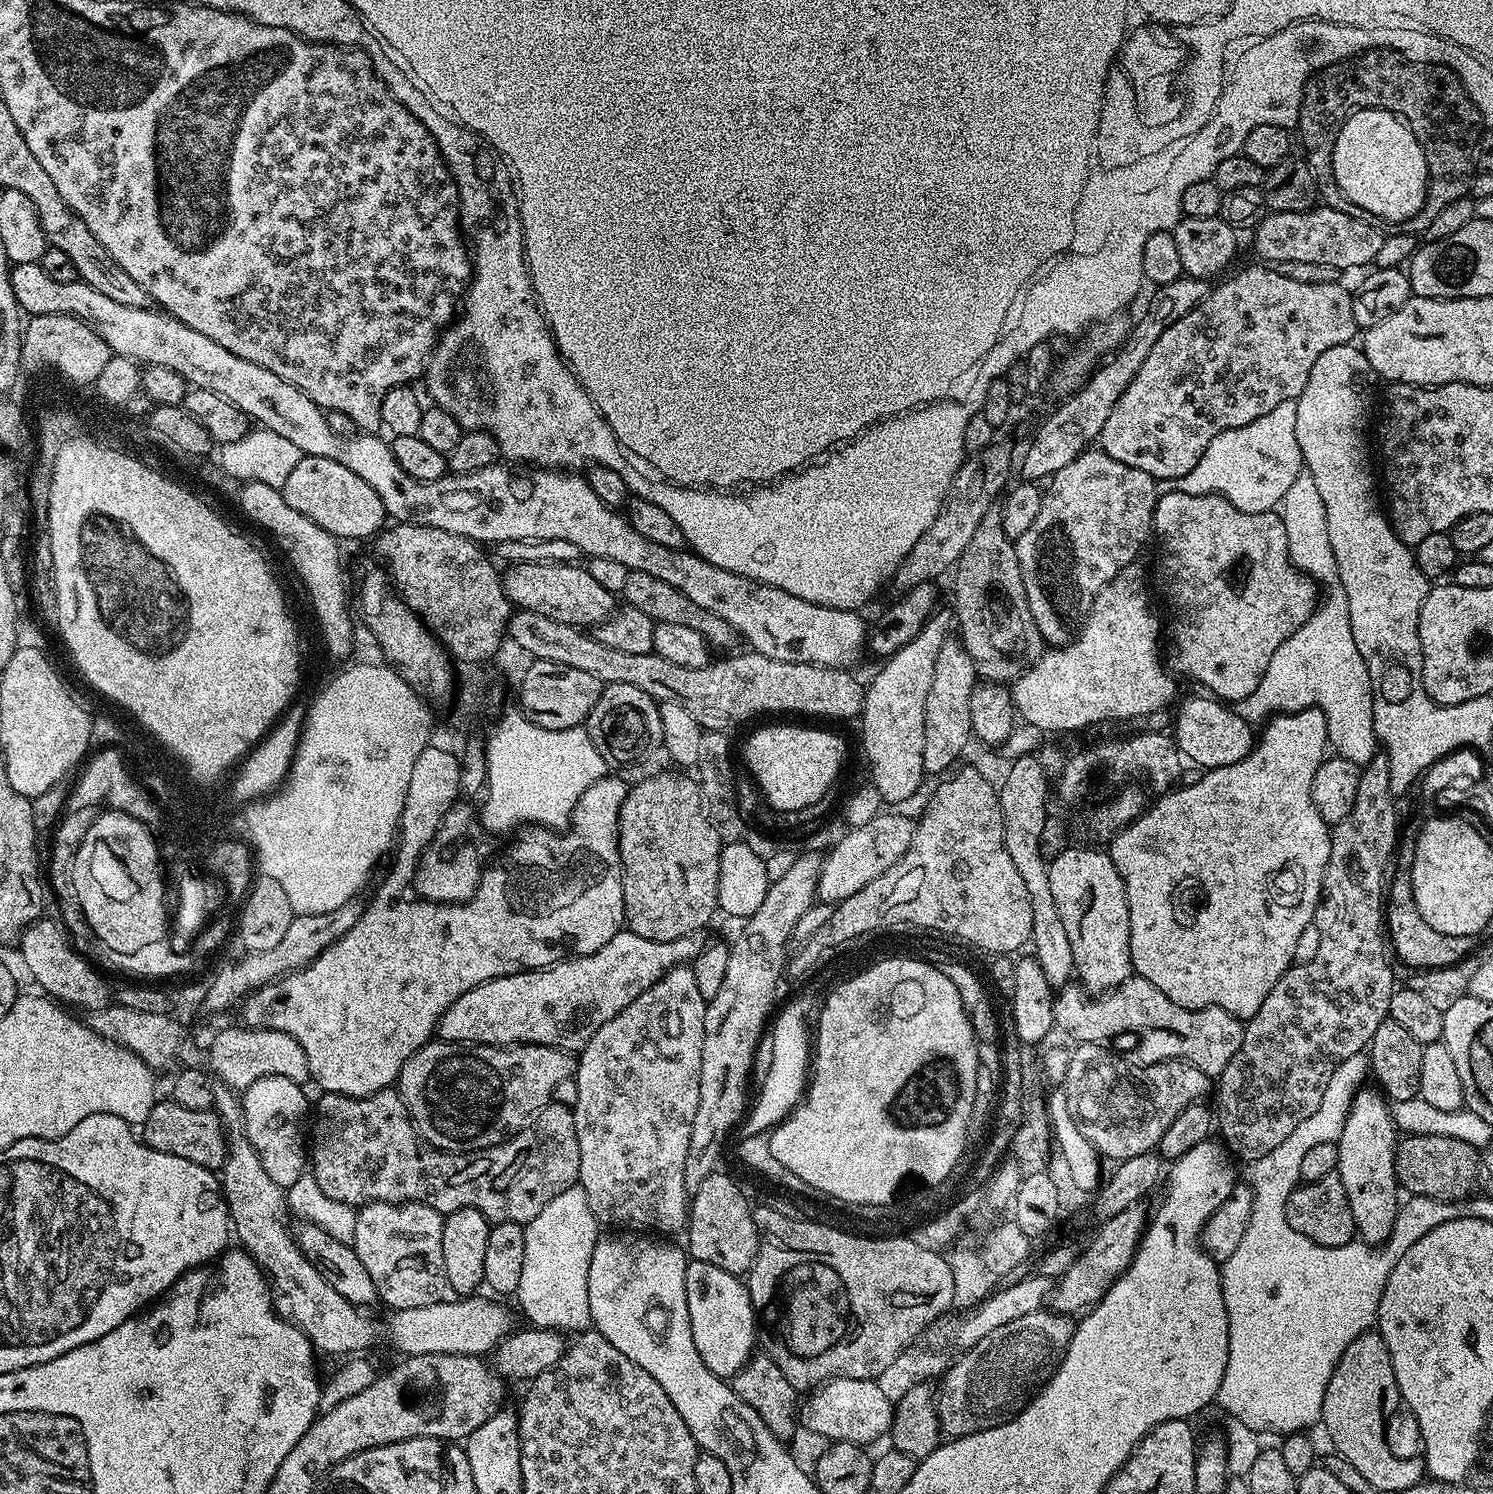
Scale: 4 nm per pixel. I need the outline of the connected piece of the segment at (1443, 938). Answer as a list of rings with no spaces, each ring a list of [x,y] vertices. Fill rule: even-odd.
[[[1408,858],[1397,863],[1396,873],[1392,875],[1392,882],[1386,893],[1386,936],[1395,959],[1397,956],[1402,963],[1409,964],[1412,970],[1454,966],[1473,955],[1473,937],[1442,934],[1442,930],[1434,930],[1434,926],[1429,926],[1426,918],[1418,914],[1412,885],[1412,862]]]

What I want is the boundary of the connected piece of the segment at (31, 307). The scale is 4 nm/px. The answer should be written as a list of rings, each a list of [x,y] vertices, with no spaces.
[[[37,262],[35,264],[18,264],[12,269],[12,285],[14,286],[14,294],[18,298],[21,309],[25,313],[32,316],[38,315],[68,315],[76,316],[84,321],[106,342],[109,350],[115,355],[125,356],[136,361],[141,366],[153,364],[154,366],[167,366],[168,369],[174,370],[178,374],[182,374],[182,378],[191,385],[192,388],[201,388],[202,390],[210,390],[210,394],[218,394],[218,398],[226,398],[226,402],[230,402],[234,406],[238,406],[238,410],[242,410],[249,421],[255,422],[261,428],[268,428],[274,434],[282,434],[282,438],[287,438],[289,442],[294,442],[294,446],[298,446],[298,450],[305,456],[313,456],[314,458],[330,458],[330,462],[339,462],[340,465],[346,466],[346,470],[354,470],[354,474],[358,474],[358,478],[362,478],[362,482],[367,482],[373,489],[374,494],[378,494],[378,498],[382,498],[382,506],[385,513],[393,521],[401,524],[417,524],[418,526],[434,526],[438,530],[446,530],[450,534],[458,534],[465,536],[467,540],[475,540],[484,546],[495,546],[502,542],[510,542],[511,540],[549,540],[550,538],[562,538],[565,542],[574,542],[574,546],[578,546],[578,550],[585,557],[609,560],[610,562],[621,563],[622,566],[628,568],[629,572],[641,572],[642,574],[651,574],[653,578],[662,578],[662,582],[667,582],[670,586],[674,586],[674,590],[678,590],[682,594],[686,594],[686,598],[690,598],[690,602],[694,602],[698,606],[702,606],[702,610],[710,610],[710,614],[718,614],[718,618],[722,618],[726,622],[730,622],[730,626],[734,626],[734,630],[741,637],[748,639],[747,647],[753,652],[762,654],[771,660],[778,662],[790,662],[791,664],[820,664],[823,668],[843,668],[851,669],[852,663],[860,656],[860,651],[863,653],[866,648],[866,631],[864,632],[864,624],[859,620],[855,611],[847,612],[846,610],[838,610],[837,608],[827,608],[826,606],[818,606],[814,602],[806,602],[802,598],[794,598],[794,594],[786,594],[786,590],[775,588],[769,584],[763,584],[757,580],[751,580],[745,576],[734,574],[730,570],[722,570],[722,566],[714,566],[710,562],[706,562],[701,556],[696,555],[691,550],[684,548],[671,548],[670,546],[661,546],[659,542],[650,542],[650,538],[642,538],[642,534],[638,534],[638,530],[634,530],[634,526],[630,526],[627,519],[617,509],[606,506],[606,502],[602,502],[602,498],[598,498],[598,494],[594,494],[594,490],[590,490],[587,479],[583,475],[577,474],[572,470],[557,470],[555,468],[538,468],[535,466],[505,466],[503,463],[497,462],[486,466],[482,470],[474,470],[473,472],[457,472],[455,474],[446,474],[442,478],[438,478],[434,482],[422,482],[418,478],[410,478],[410,474],[406,474],[406,470],[402,470],[402,466],[398,466],[398,462],[392,453],[392,445],[387,439],[383,440],[383,435],[380,434],[357,434],[354,436],[343,436],[342,434],[334,434],[334,430],[330,430],[330,426],[324,417],[325,409],[322,409],[315,404],[310,397],[302,390],[298,390],[298,386],[294,386],[290,382],[286,382],[286,378],[278,378],[278,374],[274,374],[271,370],[266,370],[266,366],[258,366],[254,362],[246,362],[246,358],[238,358],[238,354],[230,354],[230,350],[226,350],[226,346],[218,346],[218,342],[214,342],[214,338],[206,338],[206,334],[198,334],[198,330],[194,330],[190,326],[186,326],[181,320],[175,320],[173,316],[168,315],[163,310],[157,310],[155,307],[135,308],[134,306],[122,306],[122,302],[114,302],[111,298],[106,298],[106,294],[98,294],[98,290],[94,290],[94,286],[84,283],[78,279],[74,282],[54,282],[54,278],[48,277],[46,270],[42,270],[42,266]]]

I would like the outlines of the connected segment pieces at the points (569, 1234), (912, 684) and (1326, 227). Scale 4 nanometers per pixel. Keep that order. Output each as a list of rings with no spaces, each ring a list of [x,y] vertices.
[[[579,1186],[562,1190],[558,1198],[542,1206],[538,1218],[526,1225],[526,1262],[514,1300],[520,1303],[529,1325],[561,1330],[566,1334],[579,1334],[591,1325],[588,1275],[590,1254],[594,1254],[598,1239],[596,1229],[598,1223],[590,1210],[590,1202],[586,1202],[584,1189]]]
[[[937,611],[935,614],[929,616],[928,620],[922,626],[922,630],[919,634],[913,638],[910,642],[906,642],[906,646],[896,649],[896,653],[893,656],[887,657],[883,661],[884,664],[880,668],[880,673],[873,678],[869,684],[863,689],[864,694],[864,706],[860,709],[858,717],[858,723],[860,723],[860,740],[864,743],[864,756],[868,759],[868,768],[872,771],[870,776],[870,783],[876,787],[878,794],[880,795],[881,801],[888,806],[896,806],[892,804],[904,804],[920,787],[924,784],[926,779],[926,773],[924,771],[924,763],[922,762],[922,742],[924,741],[924,707],[926,706],[926,694],[930,690],[930,678],[934,674],[934,658],[938,658],[938,650],[942,650],[945,640],[949,639],[950,632],[948,632],[948,620],[950,624],[950,616],[944,612]]]
[[[1317,206],[1305,212],[1268,212],[1262,222],[1254,229],[1256,252],[1261,261],[1271,262],[1318,262],[1322,266],[1334,266],[1341,270],[1360,268],[1363,264],[1371,265],[1376,259],[1378,249],[1382,247],[1385,233],[1380,228],[1366,226],[1358,218],[1350,218],[1333,208]]]

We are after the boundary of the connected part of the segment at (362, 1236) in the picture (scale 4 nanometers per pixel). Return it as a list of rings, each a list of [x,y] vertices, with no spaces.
[[[376,1200],[365,1204],[357,1211],[354,1222],[353,1250],[366,1266],[370,1278],[374,1281],[377,1297],[389,1304],[389,1309],[417,1308],[439,1304],[449,1291],[446,1282],[446,1270],[442,1266],[442,1226],[444,1216],[425,1204],[387,1204]]]

